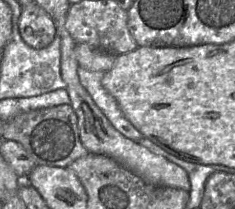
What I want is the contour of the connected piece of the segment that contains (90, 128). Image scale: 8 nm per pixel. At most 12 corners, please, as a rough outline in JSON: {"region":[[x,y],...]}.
{"region":[[66,17],[61,77],[89,153],[149,184],[189,191],[180,166],[117,131],[81,85]]}

